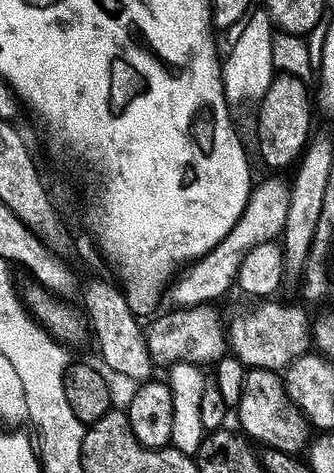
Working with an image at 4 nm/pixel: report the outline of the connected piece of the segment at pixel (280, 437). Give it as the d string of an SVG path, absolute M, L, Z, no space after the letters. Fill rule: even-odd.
M253 368L247 373L242 396L238 407L240 428L249 441L264 444L265 449L272 449L299 457L307 453L314 440L314 429L306 417L294 406L294 402L284 389L281 373L266 369ZM302 452L302 453L300 453Z

